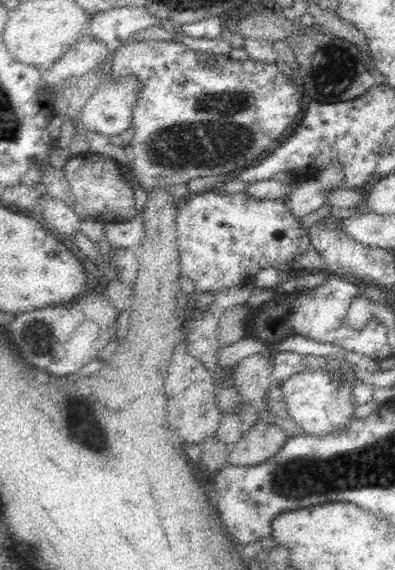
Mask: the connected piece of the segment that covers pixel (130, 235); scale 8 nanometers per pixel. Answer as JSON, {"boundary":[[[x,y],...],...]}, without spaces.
{"boundary":[[[136,181],[132,185],[134,190],[134,201],[136,215],[126,221],[106,222],[104,226],[104,239],[106,239],[113,248],[135,248],[144,241],[144,205],[148,193]]]}

